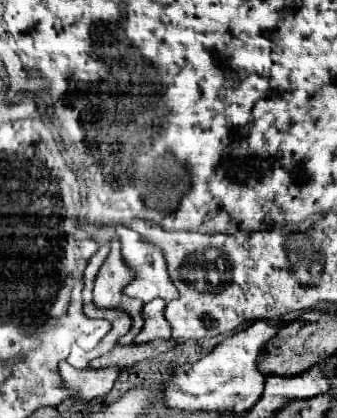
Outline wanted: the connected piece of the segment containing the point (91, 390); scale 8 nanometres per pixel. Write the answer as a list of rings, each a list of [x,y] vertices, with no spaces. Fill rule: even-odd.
[[[66,360],[60,362],[60,374],[62,374],[62,382],[64,386],[78,390],[82,400],[94,400],[94,398],[102,398],[106,396],[116,378],[118,378],[120,368],[118,366],[110,366],[110,368],[84,368],[78,370],[74,366],[70,366]]]

